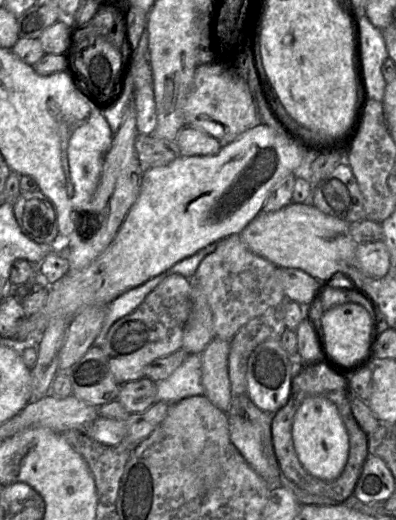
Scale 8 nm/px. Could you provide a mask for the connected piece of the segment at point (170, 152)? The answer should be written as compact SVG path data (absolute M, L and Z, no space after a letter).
M138 133L135 138L135 149L145 169L168 165L182 156L176 141L158 138L155 135Z

